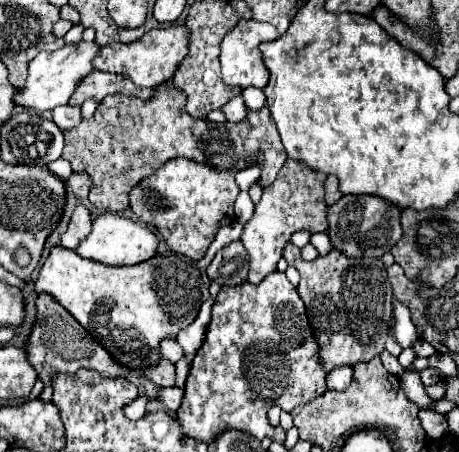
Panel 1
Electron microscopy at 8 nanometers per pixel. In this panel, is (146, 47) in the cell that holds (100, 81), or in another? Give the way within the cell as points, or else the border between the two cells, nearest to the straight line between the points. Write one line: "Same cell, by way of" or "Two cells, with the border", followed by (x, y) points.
Two cells, with the border (94, 69), (120, 74), (137, 86), (156, 89)

